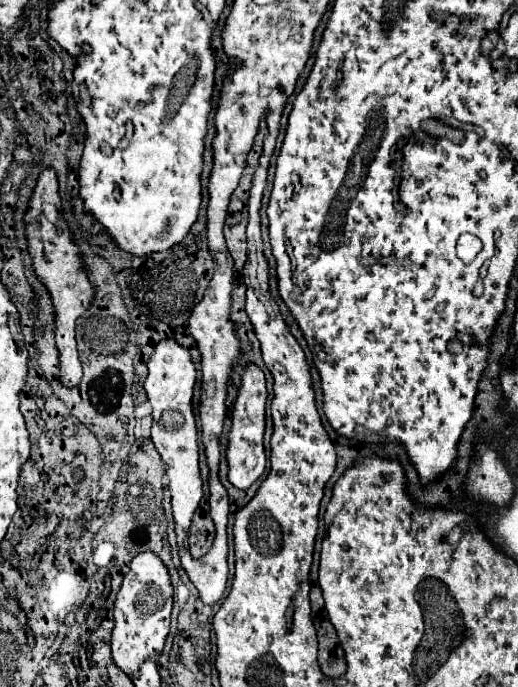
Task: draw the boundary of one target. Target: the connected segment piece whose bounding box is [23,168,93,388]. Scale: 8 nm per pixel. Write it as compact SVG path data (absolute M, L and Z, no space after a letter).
M51 168L43 170L39 174L37 184L31 194L31 200L29 200L29 208L23 216L23 222L25 222L27 252L31 254L35 276L49 290L51 302L53 302L53 314L55 314L55 330L53 332L55 332L55 344L59 350L59 366L61 366L61 374L57 376L57 380L65 388L75 388L81 384L83 368L81 368L81 362L77 356L73 328L75 328L75 320L91 306L93 286L91 286L87 272L83 268L79 248L71 242L71 234L69 234L67 226L55 226L51 220L47 220L47 216L43 214L43 206L41 206L43 202L61 206L61 198L59 198L59 190L57 190L57 176Z

